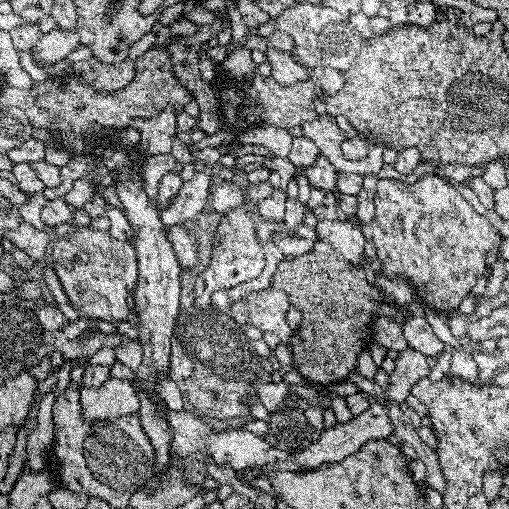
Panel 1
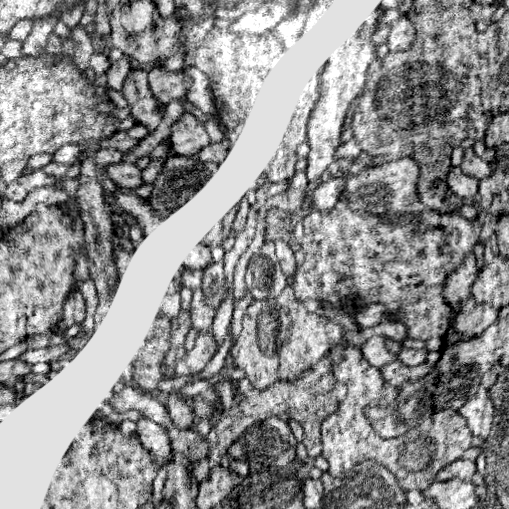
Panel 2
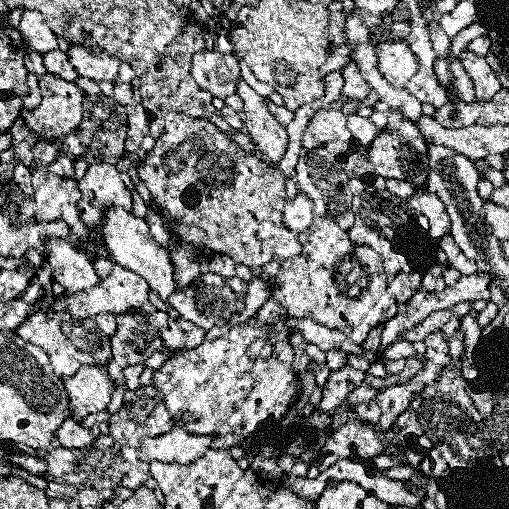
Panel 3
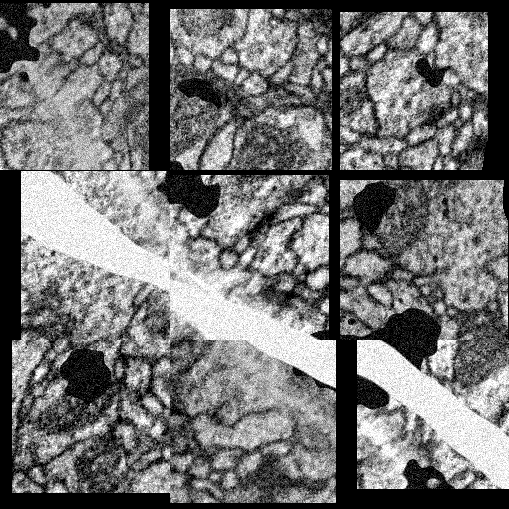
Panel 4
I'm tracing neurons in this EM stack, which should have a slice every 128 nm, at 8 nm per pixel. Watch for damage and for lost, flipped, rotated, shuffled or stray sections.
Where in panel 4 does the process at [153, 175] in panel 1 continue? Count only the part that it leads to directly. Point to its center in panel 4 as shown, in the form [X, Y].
[281, 152]

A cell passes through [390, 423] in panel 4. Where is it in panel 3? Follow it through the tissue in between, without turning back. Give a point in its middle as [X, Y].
[71, 436]

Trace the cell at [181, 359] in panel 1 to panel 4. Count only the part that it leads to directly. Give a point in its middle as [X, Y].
[361, 303]

